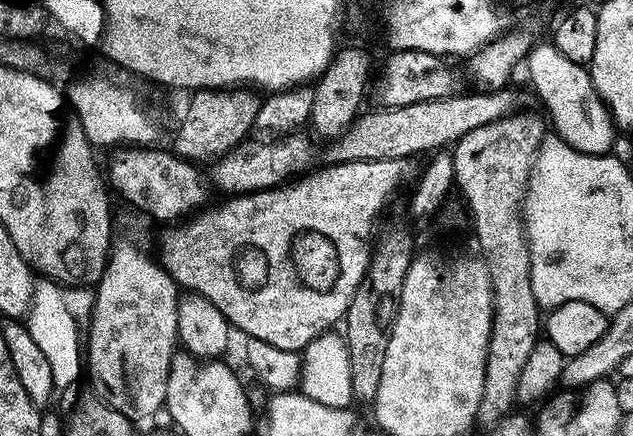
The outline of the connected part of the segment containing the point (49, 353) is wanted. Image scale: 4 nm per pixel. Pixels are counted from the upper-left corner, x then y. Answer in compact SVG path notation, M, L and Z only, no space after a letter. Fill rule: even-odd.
M47 278L41 279L34 290L32 309L26 317L26 325L34 342L50 362L53 382L63 390L79 381L86 364L86 352L82 347L82 333L92 314L93 293L84 286L69 286Z

